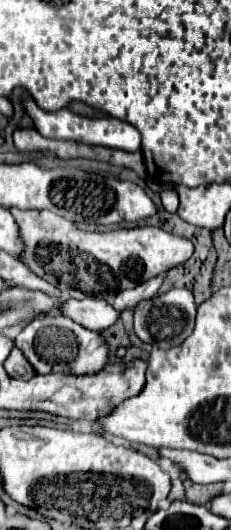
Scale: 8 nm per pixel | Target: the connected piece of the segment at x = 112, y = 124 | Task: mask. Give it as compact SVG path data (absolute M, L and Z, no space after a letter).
M27 93L21 97L23 101L23 107L27 111L27 115L33 119L37 131L47 137L47 139L69 139L69 141L81 141L81 143L87 143L87 145L103 145L103 147L111 147L111 149L121 149L121 151L141 151L141 135L139 131L125 123L125 121L119 121L119 119L113 119L113 117L81 117L69 109L61 109L61 111L43 111L37 107L37 103L33 101L33 97Z

